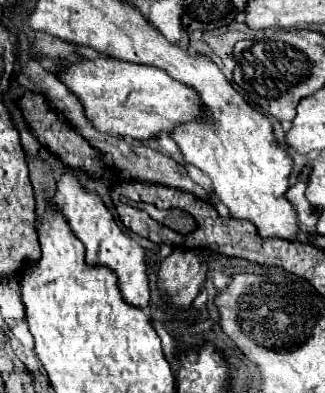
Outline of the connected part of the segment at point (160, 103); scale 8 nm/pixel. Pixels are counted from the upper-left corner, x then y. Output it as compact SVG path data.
M116 58L80 60L68 66L60 74L60 80L80 98L86 116L96 130L132 140L146 142L158 138L160 132L170 134L176 126L188 124L206 114L196 90L152 66L140 66Z

